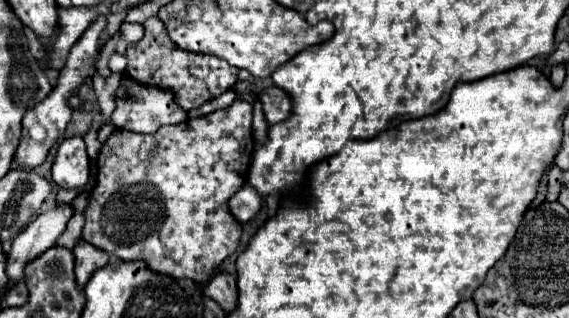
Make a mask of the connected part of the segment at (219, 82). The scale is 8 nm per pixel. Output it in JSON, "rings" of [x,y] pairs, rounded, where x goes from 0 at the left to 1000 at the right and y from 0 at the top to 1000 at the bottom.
{"rings":[[[267,50],[253,69],[253,119],[228,138],[221,157],[225,208],[221,226],[228,252],[246,258],[250,270],[271,270],[281,283],[299,283],[306,302],[306,321],[320,346],[341,346],[355,333],[366,314],[383,308],[397,283],[411,277],[418,252],[418,214],[404,208],[401,195],[369,176],[369,170],[348,170],[348,164],[330,164],[309,145],[302,119],[295,119],[288,69],[281,69],[278,50]]]}

